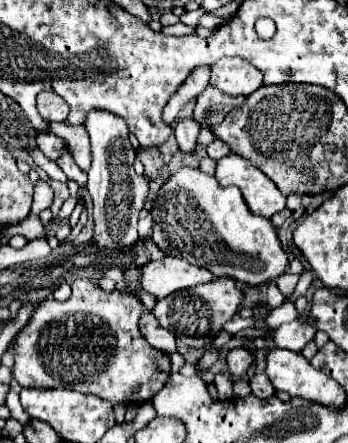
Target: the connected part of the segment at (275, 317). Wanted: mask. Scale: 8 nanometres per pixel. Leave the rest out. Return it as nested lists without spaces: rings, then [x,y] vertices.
[[[285,301],[280,307],[271,309],[268,317],[266,317],[266,324],[270,329],[275,329],[283,323],[289,323],[298,318],[298,313],[294,302]]]

